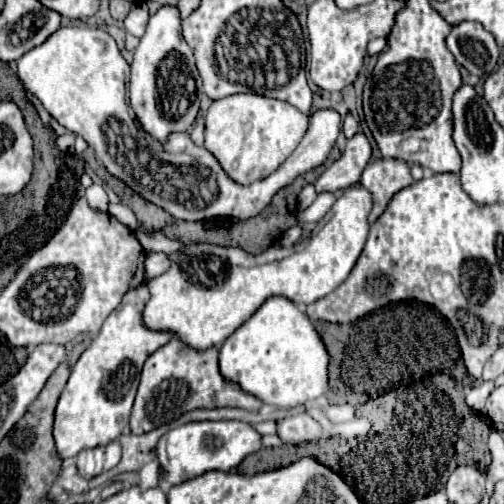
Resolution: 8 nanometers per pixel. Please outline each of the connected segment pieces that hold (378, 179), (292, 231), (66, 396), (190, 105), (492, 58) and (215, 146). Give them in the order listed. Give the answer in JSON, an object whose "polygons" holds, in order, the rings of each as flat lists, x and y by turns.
{"polygons":[[[390,158,390,160,370,162,366,166,360,182,366,190,370,190,372,198,374,198,374,208,372,208,370,218,368,218,372,224,386,210,392,196,396,192,400,192,402,188,410,186,414,180,410,176,410,166,404,160]],[[299,224,296,226,288,229,284,234,282,234,282,238,280,239,280,244,284,247,294,245,294,243,297,243,302,234,302,228]],[[146,284,128,290,120,306,114,308,112,314,104,320,98,336,74,364,54,416,52,434,56,442,56,452,62,460,74,458,80,450,86,448,106,446,108,442,116,440,128,426,142,364,150,354,154,354,172,338,170,332,152,332,144,328,140,316,148,298,150,292]],[[162,6,150,16,146,34,134,50,130,76,130,104,138,124,156,142,166,142,174,132,190,132,200,112,202,80,194,64,194,54,182,38,176,6]],[[462,22,452,28,446,38,448,50,454,54,456,64,464,66,470,74,482,78,496,70,500,48,490,32,478,22]],[[234,94,214,100,206,110,206,138,204,148,220,162,230,180,248,186,254,180,270,176,302,142,310,118,290,106,288,102,258,96,258,94]]]}

